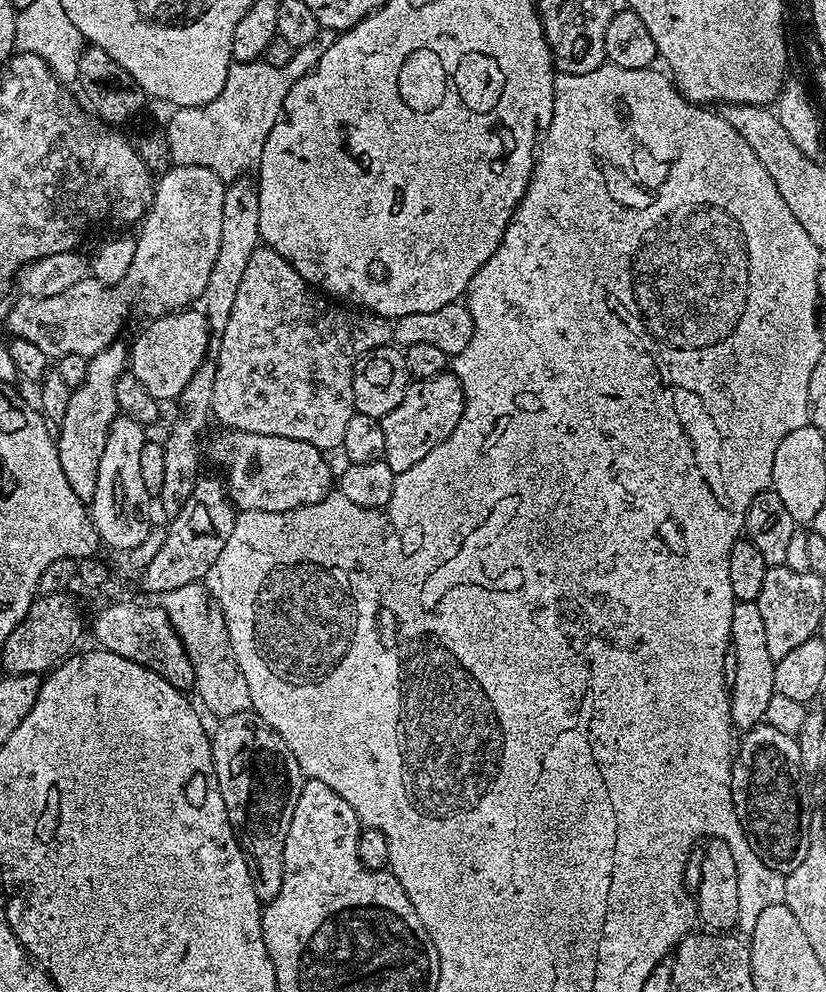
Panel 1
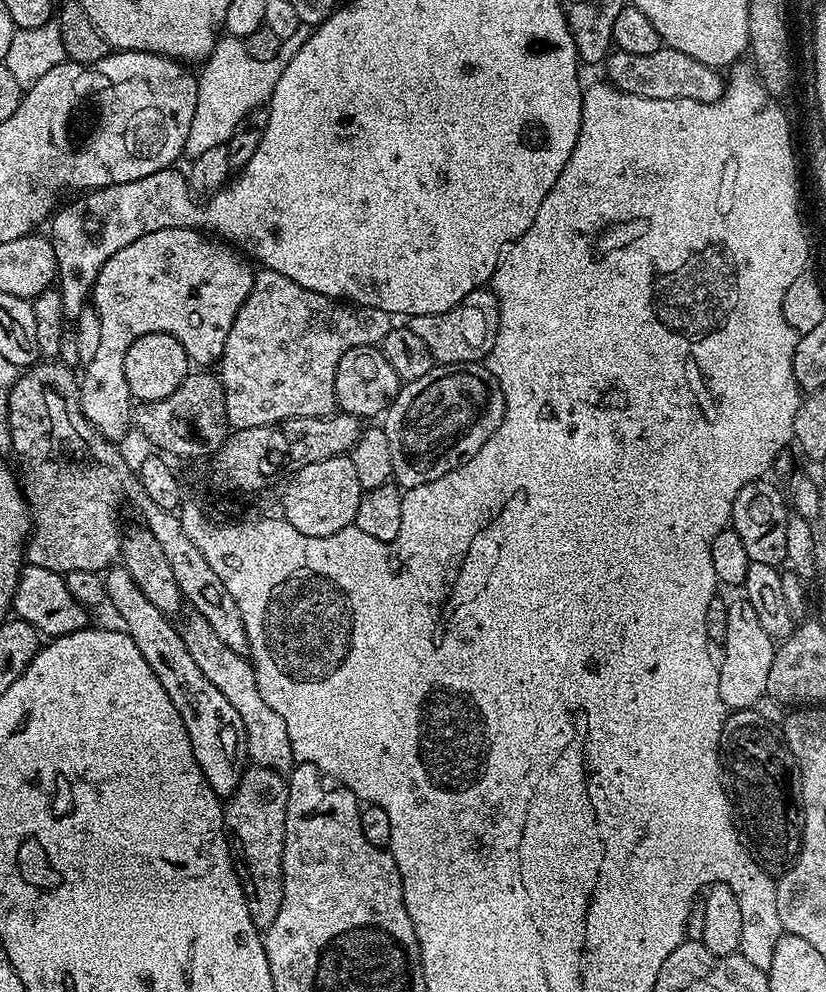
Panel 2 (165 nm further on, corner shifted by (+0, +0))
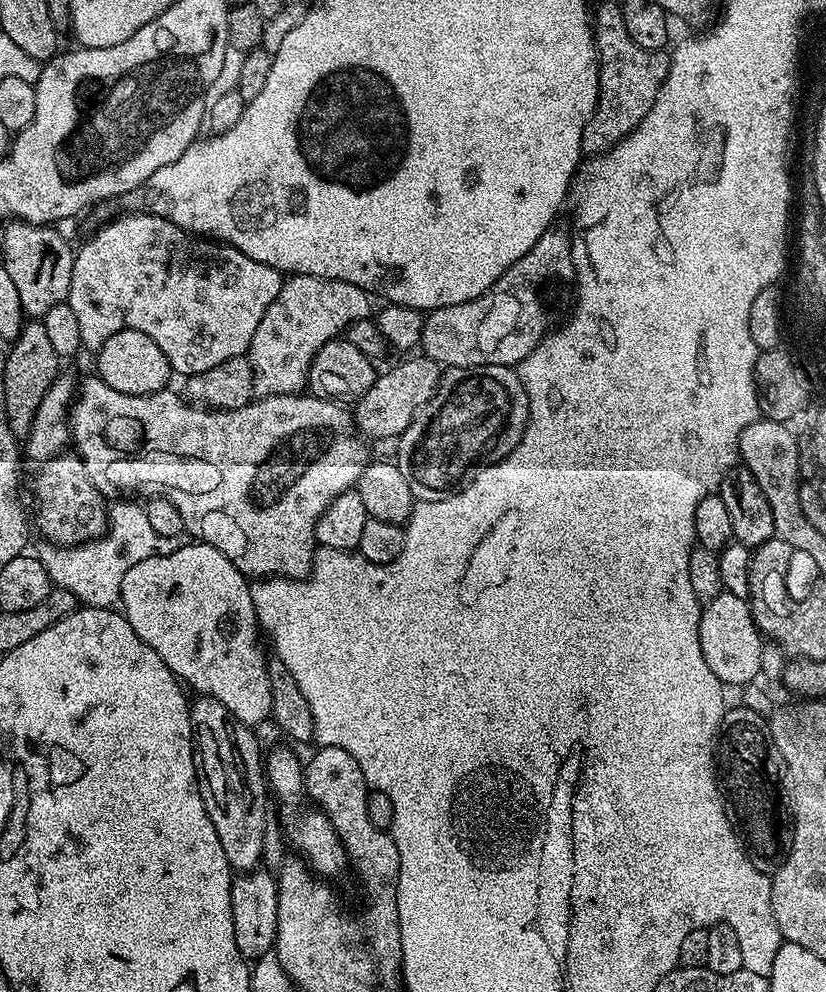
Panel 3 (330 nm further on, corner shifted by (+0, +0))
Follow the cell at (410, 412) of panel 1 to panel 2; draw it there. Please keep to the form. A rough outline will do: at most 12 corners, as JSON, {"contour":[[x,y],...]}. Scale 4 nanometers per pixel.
{"contour":[[483,363],[433,366],[388,405],[392,480],[450,474],[504,420]]}

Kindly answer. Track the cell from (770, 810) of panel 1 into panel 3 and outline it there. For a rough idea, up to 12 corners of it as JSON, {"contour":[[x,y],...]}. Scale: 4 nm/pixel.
{"contour":[[724,713],[724,811],[758,870],[792,849],[784,759],[769,721]]}

